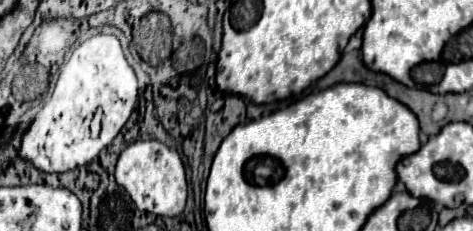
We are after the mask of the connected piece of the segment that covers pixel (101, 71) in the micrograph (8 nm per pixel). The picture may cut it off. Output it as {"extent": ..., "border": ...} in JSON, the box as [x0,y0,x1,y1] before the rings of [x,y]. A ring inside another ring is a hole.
{"extent":[20,33,136,173],"border":[[[106,33],[86,39],[62,65],[50,101],[22,137],[20,157],[44,173],[62,173],[88,165],[126,125],[136,97],[136,73],[124,57],[120,39]]]}

